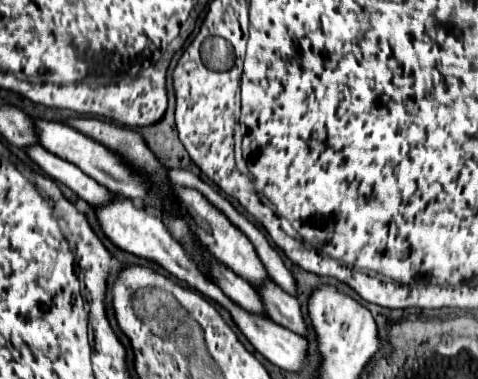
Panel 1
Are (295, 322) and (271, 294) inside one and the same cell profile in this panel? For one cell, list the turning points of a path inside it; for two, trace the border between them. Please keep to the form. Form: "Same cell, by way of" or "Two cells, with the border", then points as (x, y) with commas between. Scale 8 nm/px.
Same cell, by way of (286, 311)

